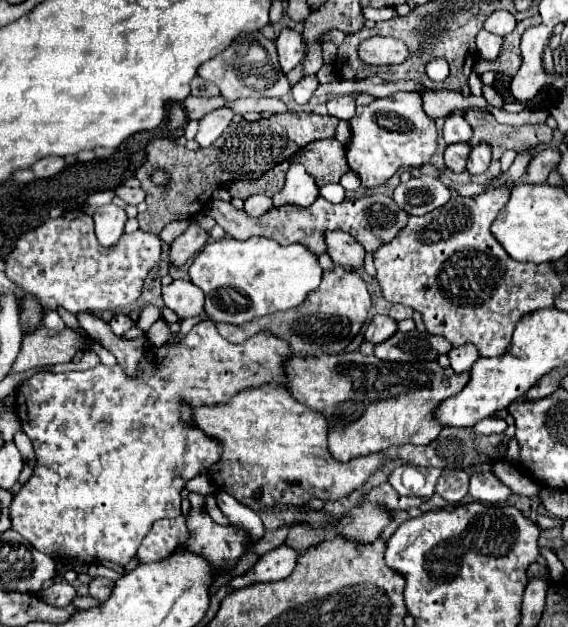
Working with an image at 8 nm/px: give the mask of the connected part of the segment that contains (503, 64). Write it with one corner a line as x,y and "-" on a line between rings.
532,17
530,19
524,19
524,21
518,21
516,29
504,37
500,59
498,61
482,61
480,59
480,61
476,61
474,71
476,73
494,71
494,73
504,73
504,75
510,75
512,77
518,71
518,67
520,67
520,37
526,31
526,27
530,27
534,23
536,21

